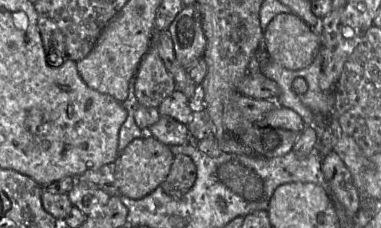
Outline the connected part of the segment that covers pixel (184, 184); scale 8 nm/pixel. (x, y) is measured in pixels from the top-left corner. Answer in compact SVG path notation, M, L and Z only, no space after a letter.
M176 154L170 172L161 186L170 197L181 198L193 187L196 178L197 169L191 157Z

